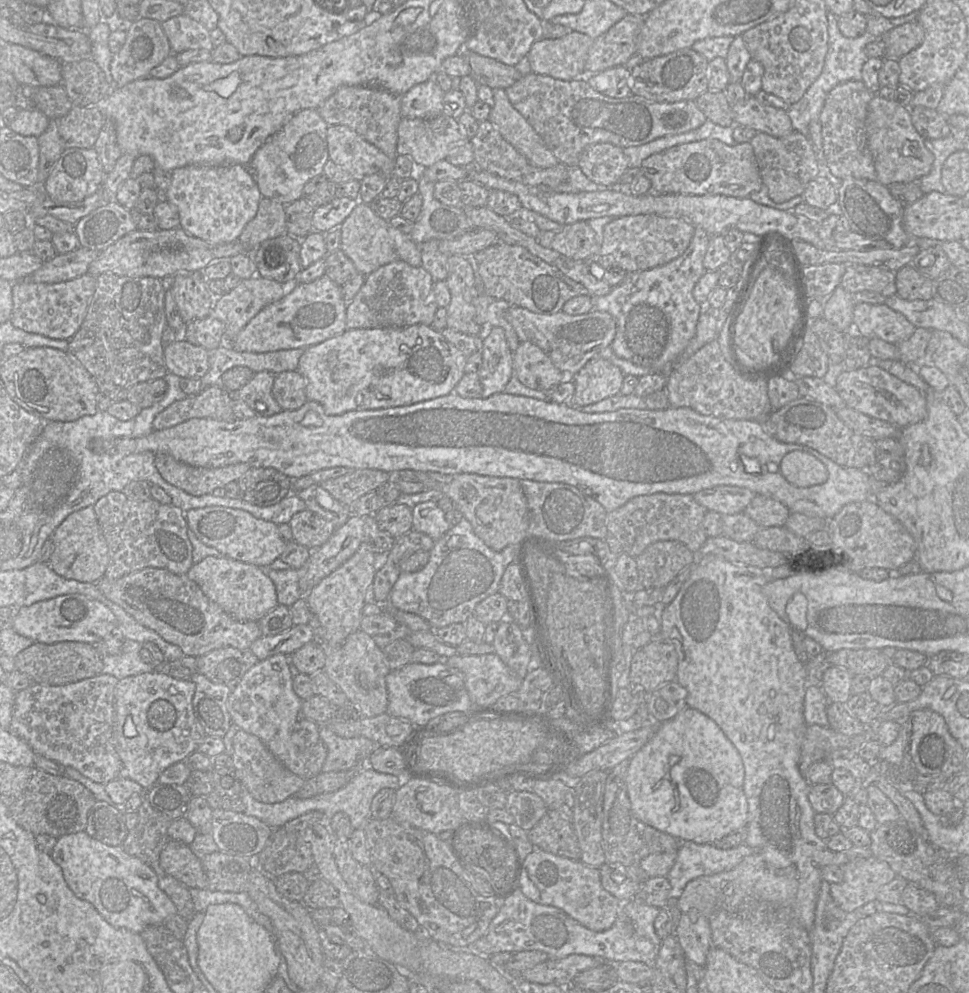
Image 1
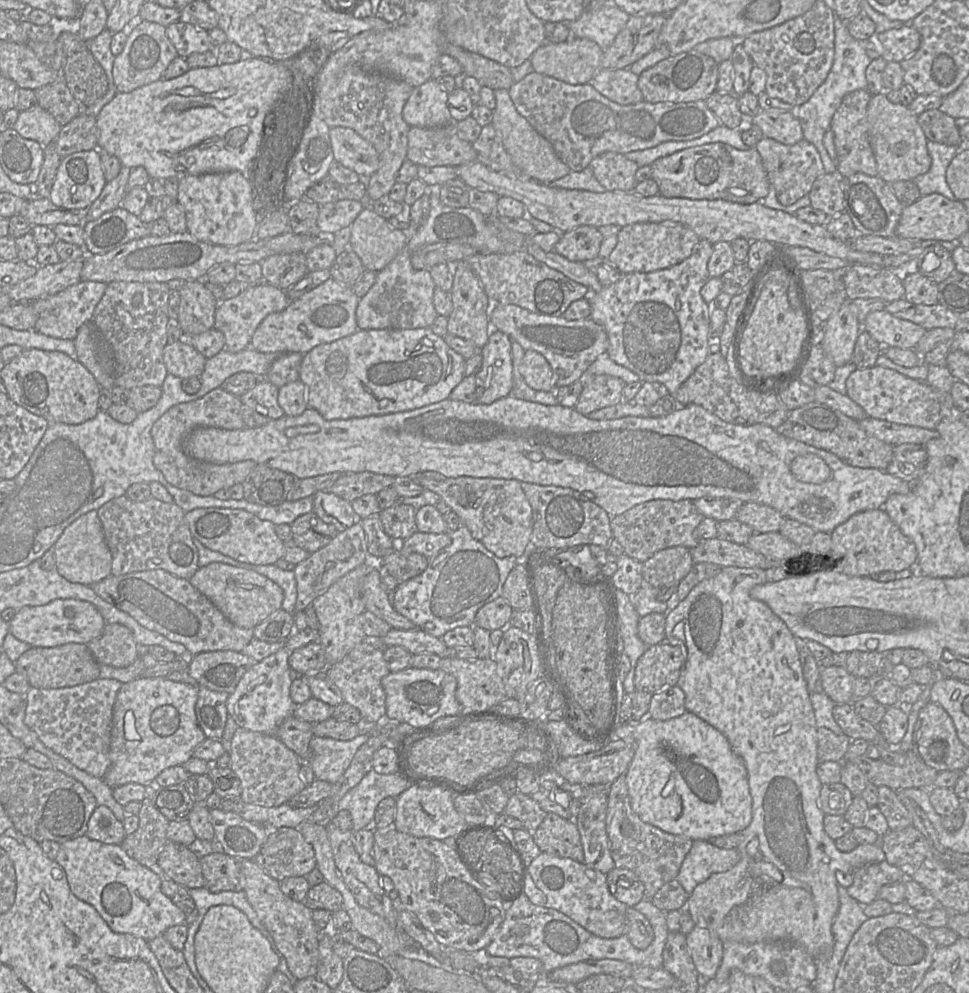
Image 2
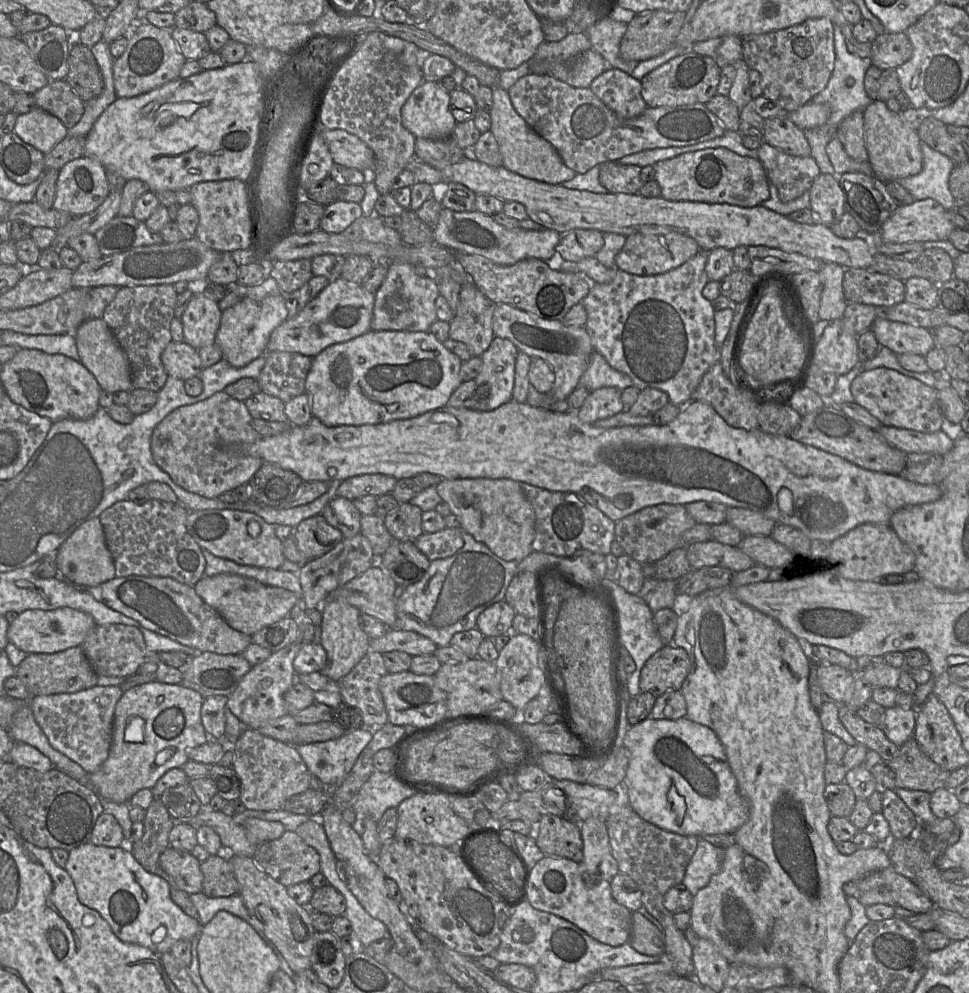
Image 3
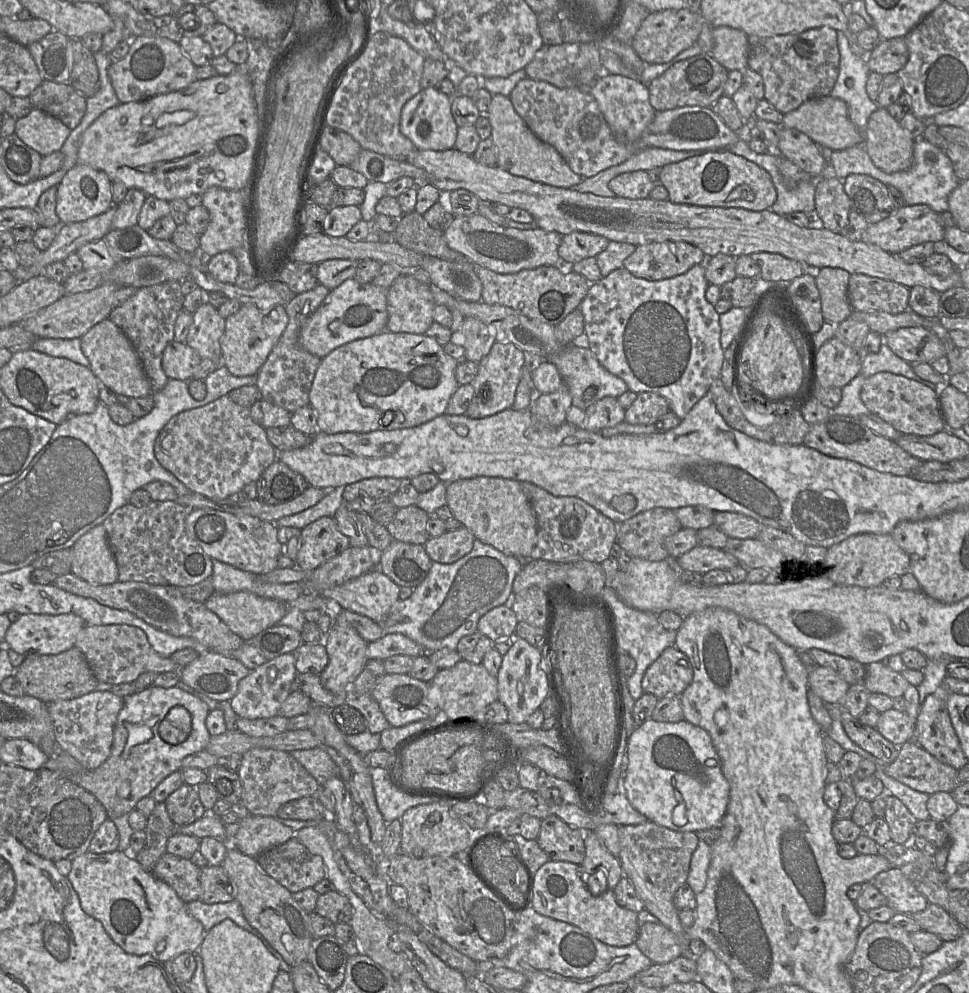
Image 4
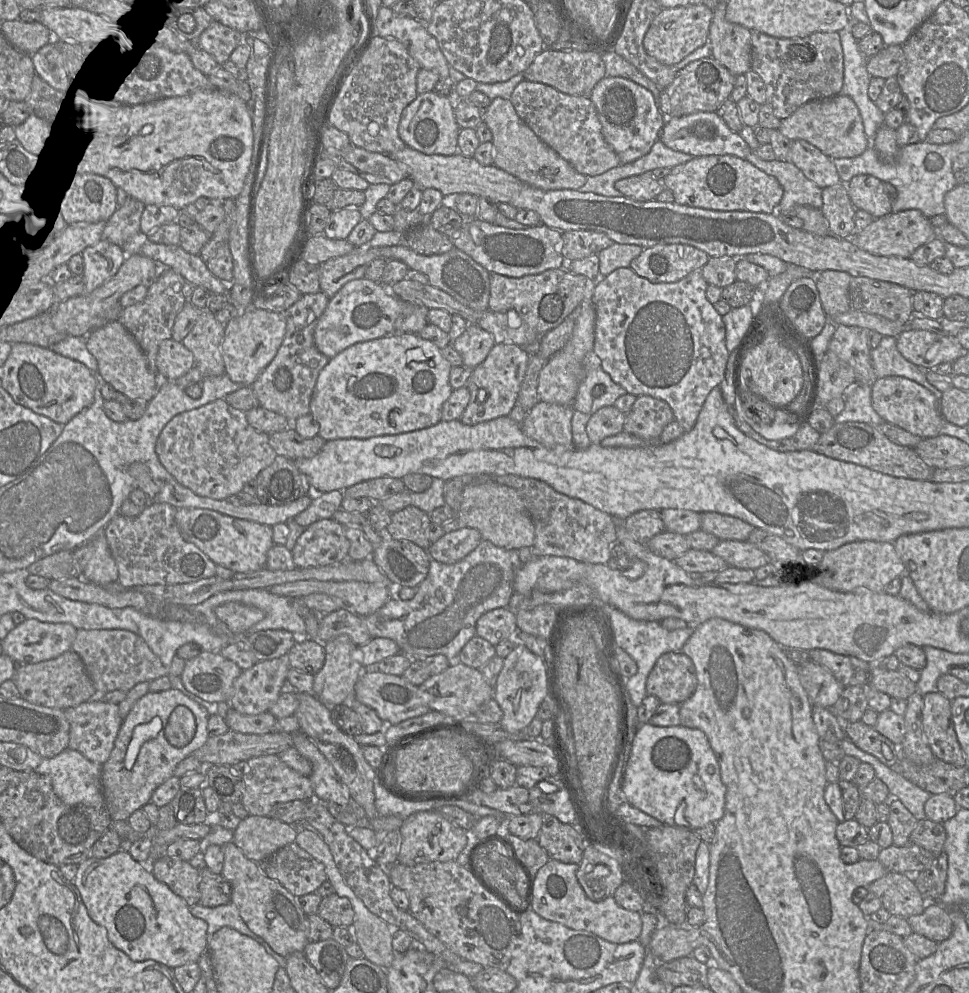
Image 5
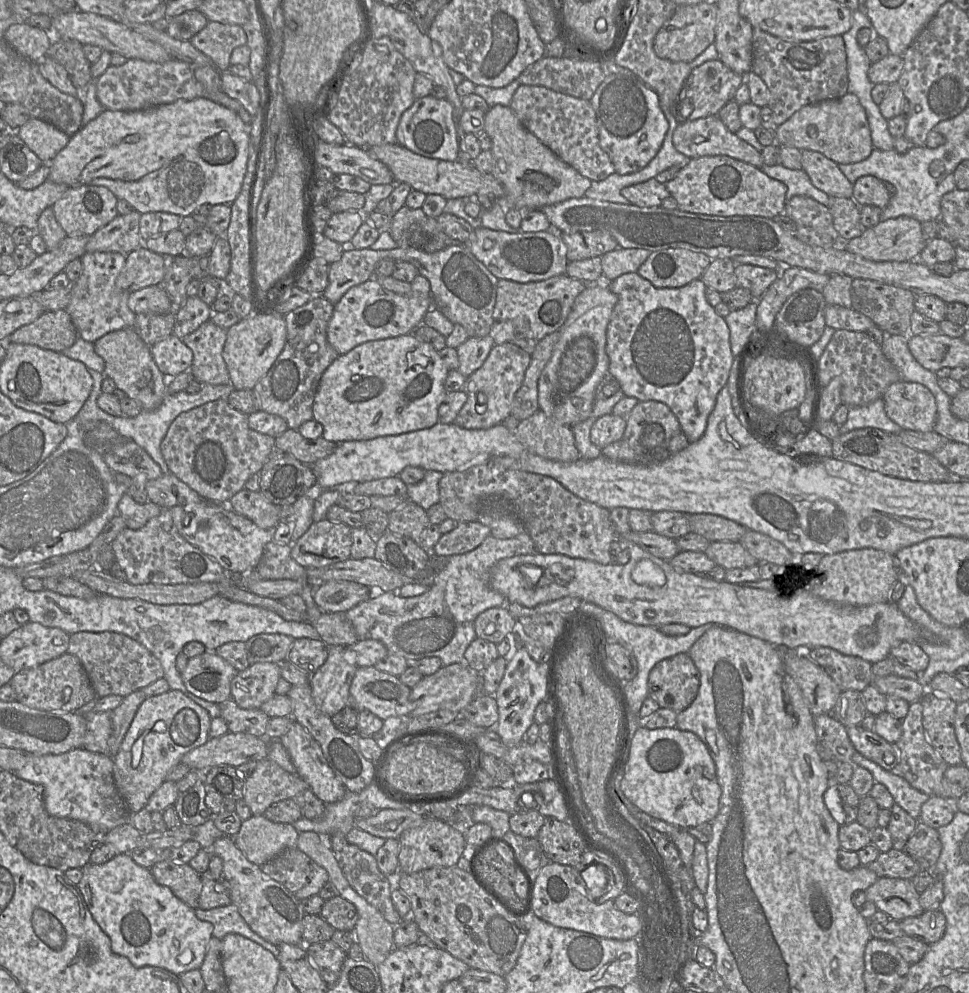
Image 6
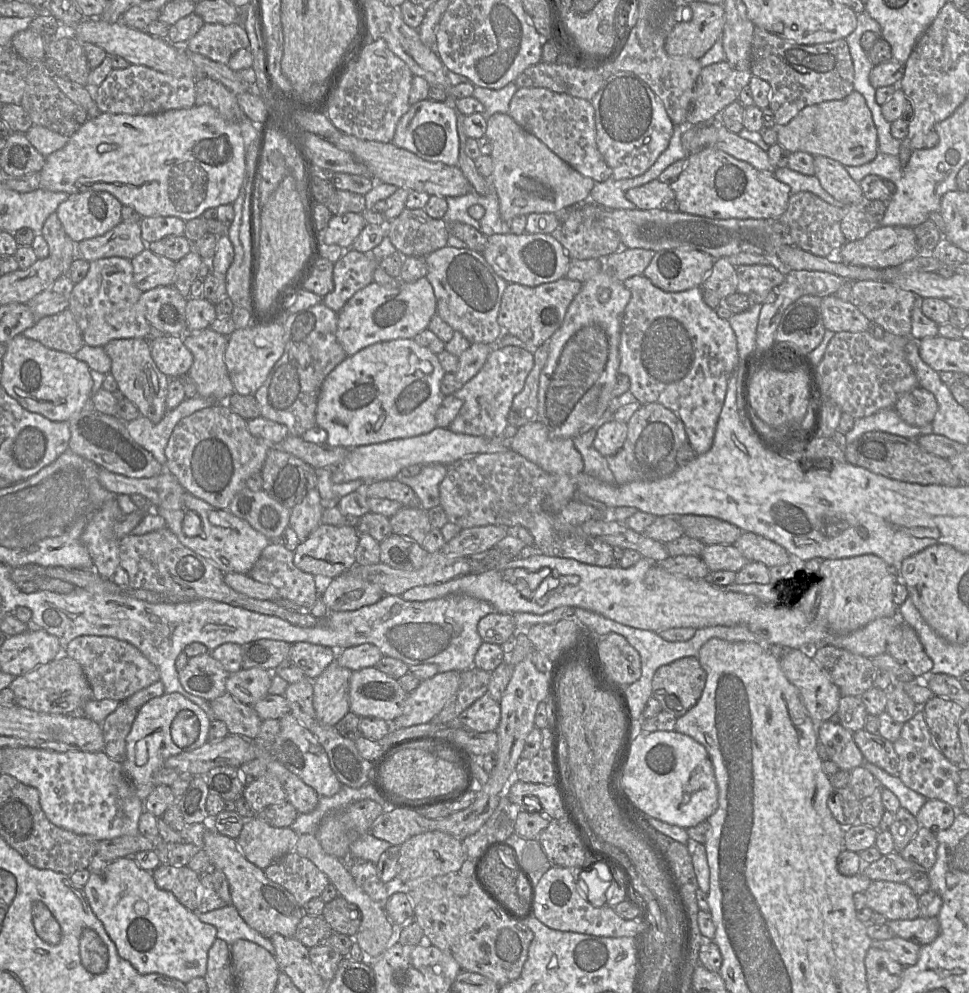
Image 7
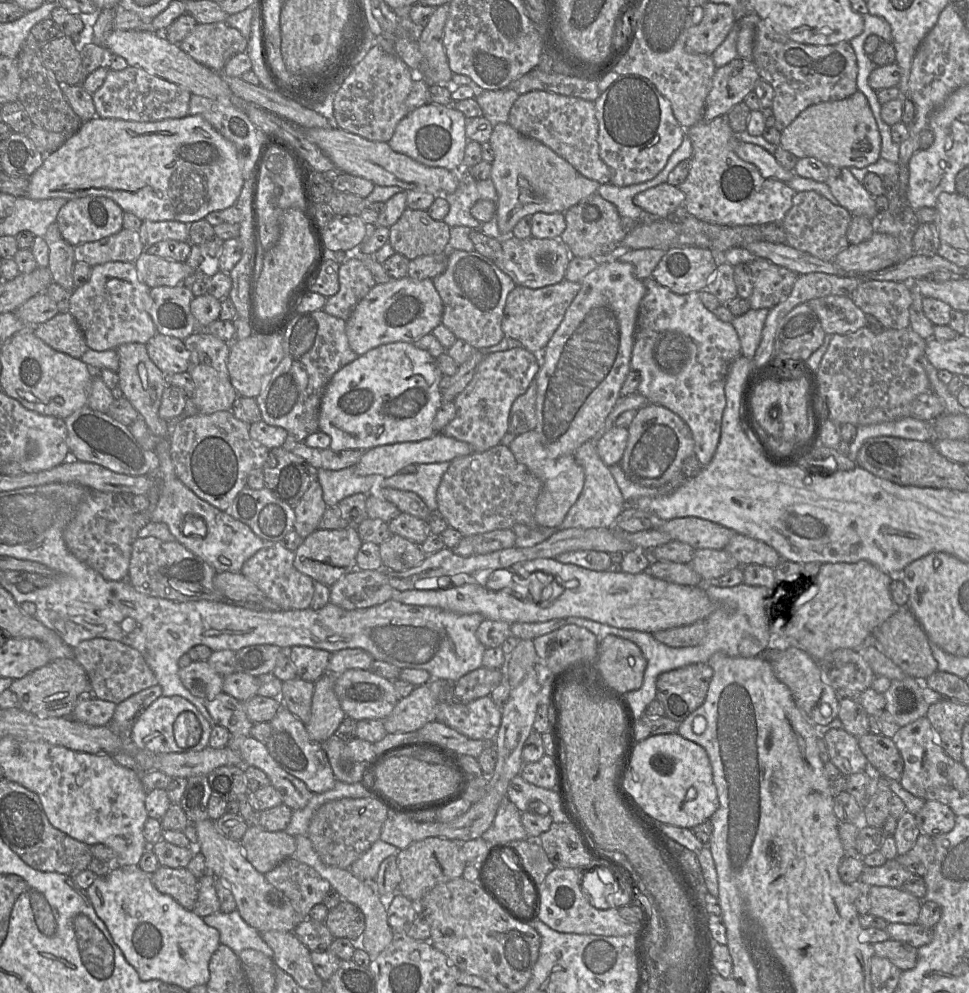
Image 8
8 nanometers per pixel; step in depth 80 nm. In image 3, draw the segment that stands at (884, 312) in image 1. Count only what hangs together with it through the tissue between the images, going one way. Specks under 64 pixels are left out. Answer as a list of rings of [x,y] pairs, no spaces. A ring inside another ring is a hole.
[[[876,317],[869,329],[872,330],[881,346],[886,346],[895,354],[911,353],[925,357],[935,347],[932,331],[923,327]]]

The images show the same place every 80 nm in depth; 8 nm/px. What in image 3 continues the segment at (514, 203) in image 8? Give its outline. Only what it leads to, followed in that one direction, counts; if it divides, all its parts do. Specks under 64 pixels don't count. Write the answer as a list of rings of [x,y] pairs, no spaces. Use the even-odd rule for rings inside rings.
[[[493,88],[493,104],[489,111],[491,129],[502,156],[502,165],[523,177],[545,182],[561,184],[571,180],[576,172],[564,164],[550,142],[539,136],[514,109],[507,90]]]

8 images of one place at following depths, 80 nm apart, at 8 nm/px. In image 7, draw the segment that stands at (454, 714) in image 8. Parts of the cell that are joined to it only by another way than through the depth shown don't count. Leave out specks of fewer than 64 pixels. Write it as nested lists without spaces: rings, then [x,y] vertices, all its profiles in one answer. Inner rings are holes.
[[[486,693],[459,715],[457,723],[474,732],[492,732],[498,728],[500,717],[500,704]]]

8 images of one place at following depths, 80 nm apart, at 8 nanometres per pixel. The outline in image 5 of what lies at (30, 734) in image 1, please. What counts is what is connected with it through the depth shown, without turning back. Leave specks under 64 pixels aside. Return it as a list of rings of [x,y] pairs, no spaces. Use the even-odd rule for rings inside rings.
[[[103,700],[86,701],[64,710],[70,724],[68,748],[79,751],[90,761],[103,765],[110,757],[123,718],[118,704]]]

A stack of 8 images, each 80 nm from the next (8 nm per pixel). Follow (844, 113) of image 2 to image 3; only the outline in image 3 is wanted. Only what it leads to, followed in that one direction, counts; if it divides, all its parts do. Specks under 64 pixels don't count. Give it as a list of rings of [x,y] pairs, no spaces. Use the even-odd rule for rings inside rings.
[[[856,110],[838,125],[836,137],[842,143],[846,153],[856,161],[868,162],[868,153],[864,141],[864,113]]]

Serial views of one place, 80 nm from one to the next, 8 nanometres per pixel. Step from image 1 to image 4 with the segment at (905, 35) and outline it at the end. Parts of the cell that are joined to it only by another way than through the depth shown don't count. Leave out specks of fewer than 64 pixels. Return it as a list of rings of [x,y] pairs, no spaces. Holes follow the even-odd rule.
[[[903,37],[882,39],[868,55],[870,71],[887,75],[897,73],[909,59],[909,51]]]

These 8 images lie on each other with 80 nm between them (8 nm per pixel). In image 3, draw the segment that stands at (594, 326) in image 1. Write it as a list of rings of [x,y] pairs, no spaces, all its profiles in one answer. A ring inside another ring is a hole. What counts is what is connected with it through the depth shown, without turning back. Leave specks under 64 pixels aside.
[[[508,304],[493,305],[492,328],[495,337],[508,339],[519,351],[549,364],[555,375],[549,394],[557,402],[565,402],[576,388],[594,351],[585,326],[565,326],[561,320],[543,319]]]

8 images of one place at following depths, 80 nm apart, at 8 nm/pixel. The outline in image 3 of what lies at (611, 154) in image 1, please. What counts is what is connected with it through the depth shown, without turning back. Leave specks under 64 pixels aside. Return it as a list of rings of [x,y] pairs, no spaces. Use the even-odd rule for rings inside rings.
[[[608,161],[600,164],[599,181],[610,193],[638,194],[643,186],[641,167]]]

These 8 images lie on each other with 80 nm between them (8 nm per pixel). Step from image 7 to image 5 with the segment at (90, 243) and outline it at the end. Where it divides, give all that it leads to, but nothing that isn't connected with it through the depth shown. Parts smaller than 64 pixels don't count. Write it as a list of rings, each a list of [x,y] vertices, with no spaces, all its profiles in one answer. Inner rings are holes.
[[[130,197],[122,207],[116,209],[106,222],[102,240],[122,246],[125,241],[140,232],[140,218],[145,205]]]

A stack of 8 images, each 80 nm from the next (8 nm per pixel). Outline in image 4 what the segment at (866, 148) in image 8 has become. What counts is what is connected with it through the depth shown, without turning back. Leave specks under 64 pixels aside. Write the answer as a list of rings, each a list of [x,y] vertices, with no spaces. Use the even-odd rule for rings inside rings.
[[[831,96],[807,100],[795,110],[784,114],[784,119],[778,125],[803,132],[820,148],[828,148],[832,151],[863,144],[863,132],[859,131],[849,119],[847,104]]]

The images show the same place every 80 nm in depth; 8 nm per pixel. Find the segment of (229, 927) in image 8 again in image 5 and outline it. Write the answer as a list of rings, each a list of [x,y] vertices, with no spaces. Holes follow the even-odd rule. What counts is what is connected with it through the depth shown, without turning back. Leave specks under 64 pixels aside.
[[[233,902],[215,907],[205,907],[200,904],[196,904],[190,907],[190,912],[195,917],[201,918],[207,922],[208,941],[209,937],[211,937],[220,928],[224,926],[231,927],[260,943],[265,950],[277,960],[280,967],[285,968],[286,957],[275,952],[262,937],[255,934],[245,924],[239,914],[237,906]]]

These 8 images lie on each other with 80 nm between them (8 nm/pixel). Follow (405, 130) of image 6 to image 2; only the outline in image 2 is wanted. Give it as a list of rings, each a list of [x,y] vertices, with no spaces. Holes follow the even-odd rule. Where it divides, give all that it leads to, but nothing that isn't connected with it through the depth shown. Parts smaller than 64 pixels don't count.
[[[435,79],[414,87],[402,115],[410,127],[433,128],[452,122],[447,100],[449,93]]]

